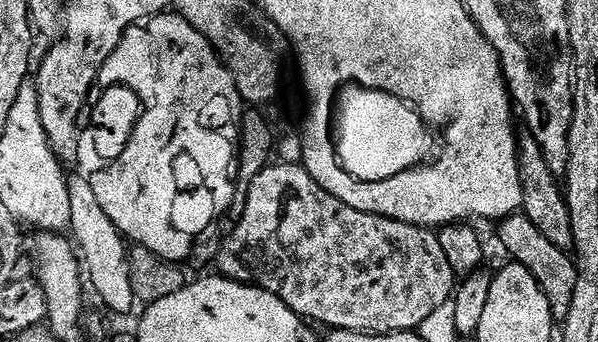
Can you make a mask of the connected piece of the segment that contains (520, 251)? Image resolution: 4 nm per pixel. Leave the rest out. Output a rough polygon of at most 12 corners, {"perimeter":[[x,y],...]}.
{"perimeter":[[525,215],[501,218],[498,237],[532,273],[555,322],[565,322],[578,267]]}

